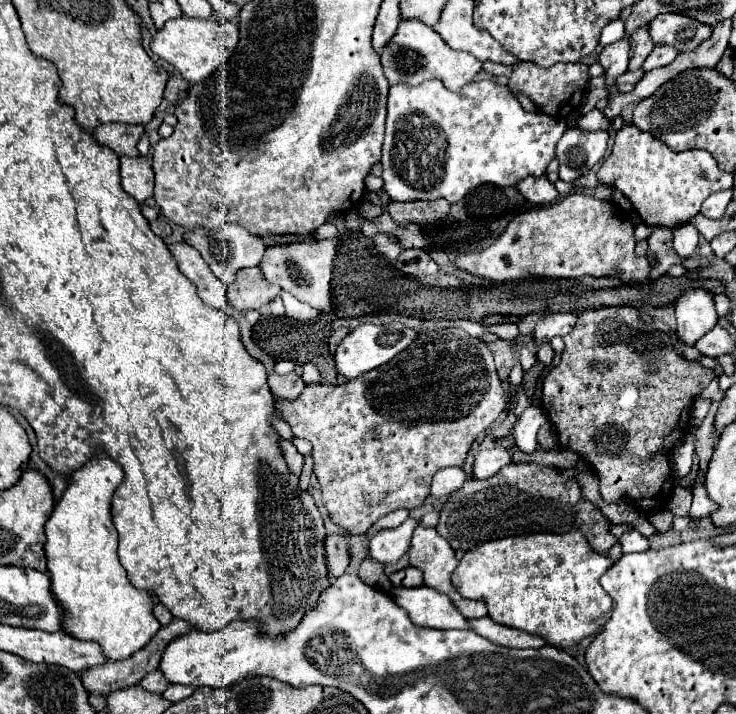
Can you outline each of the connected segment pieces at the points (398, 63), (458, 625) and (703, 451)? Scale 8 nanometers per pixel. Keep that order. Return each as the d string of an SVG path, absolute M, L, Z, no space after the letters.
M401 20L399 22L399 28L397 28L395 36L391 38L391 44L387 44L387 52L381 52L381 64L383 64L389 84L397 84L397 82L421 84L425 80L439 78L451 90L459 90L465 84L469 84L483 68L481 60L477 60L469 52L451 50L431 26L419 24L419 20Z
M429 586L395 588L393 598L403 610L407 610L415 624L439 630L471 630L451 598L439 590Z
M709 414L707 420L705 420L705 424L703 424L703 428L699 428L699 432L695 434L695 452L697 452L697 458L699 458L699 474L705 472L703 466L709 464L709 456L713 454L711 450L715 446L715 438L711 438L713 428L709 428L711 422L713 420L711 420L711 414Z

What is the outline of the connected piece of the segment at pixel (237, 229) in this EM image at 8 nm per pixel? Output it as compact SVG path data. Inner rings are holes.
M223 224L223 228L219 228L219 232L211 232L211 230L205 230L205 228L197 228L197 230L187 230L185 234L185 240L189 246L193 246L195 250L201 252L203 260L209 264L209 268L213 270L213 274L225 284L225 286L231 286L235 282L235 274L237 270L241 268L247 268L247 266L257 266L265 254L265 248L267 244L259 238L259 236L253 236L249 234L243 226L239 224Z

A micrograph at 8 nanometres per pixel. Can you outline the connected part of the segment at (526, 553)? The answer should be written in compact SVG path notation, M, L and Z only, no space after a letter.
M579 530L567 534L523 534L491 540L473 550L467 550L457 570L453 572L453 586L463 598L483 600L493 622L543 636L555 648L571 648L583 638L597 634L611 618L611 598L599 584L601 574L607 572L611 564L613 562L607 556L597 554L589 546L587 538Z

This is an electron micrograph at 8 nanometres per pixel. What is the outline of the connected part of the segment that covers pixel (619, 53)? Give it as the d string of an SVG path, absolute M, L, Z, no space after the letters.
M621 38L619 42L611 44L611 46L605 46L599 54L599 64L603 66L605 70L605 88L607 92L613 90L615 86L615 80L617 76L621 76L623 72L627 72L627 62L629 62L629 40L627 38Z

